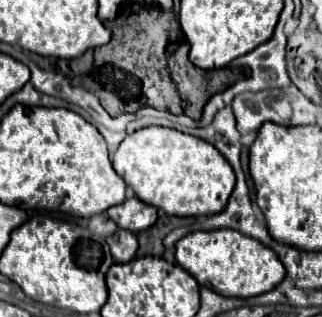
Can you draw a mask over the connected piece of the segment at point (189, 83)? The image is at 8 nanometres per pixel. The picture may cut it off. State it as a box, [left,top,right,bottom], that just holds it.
[168,42,232,119]

